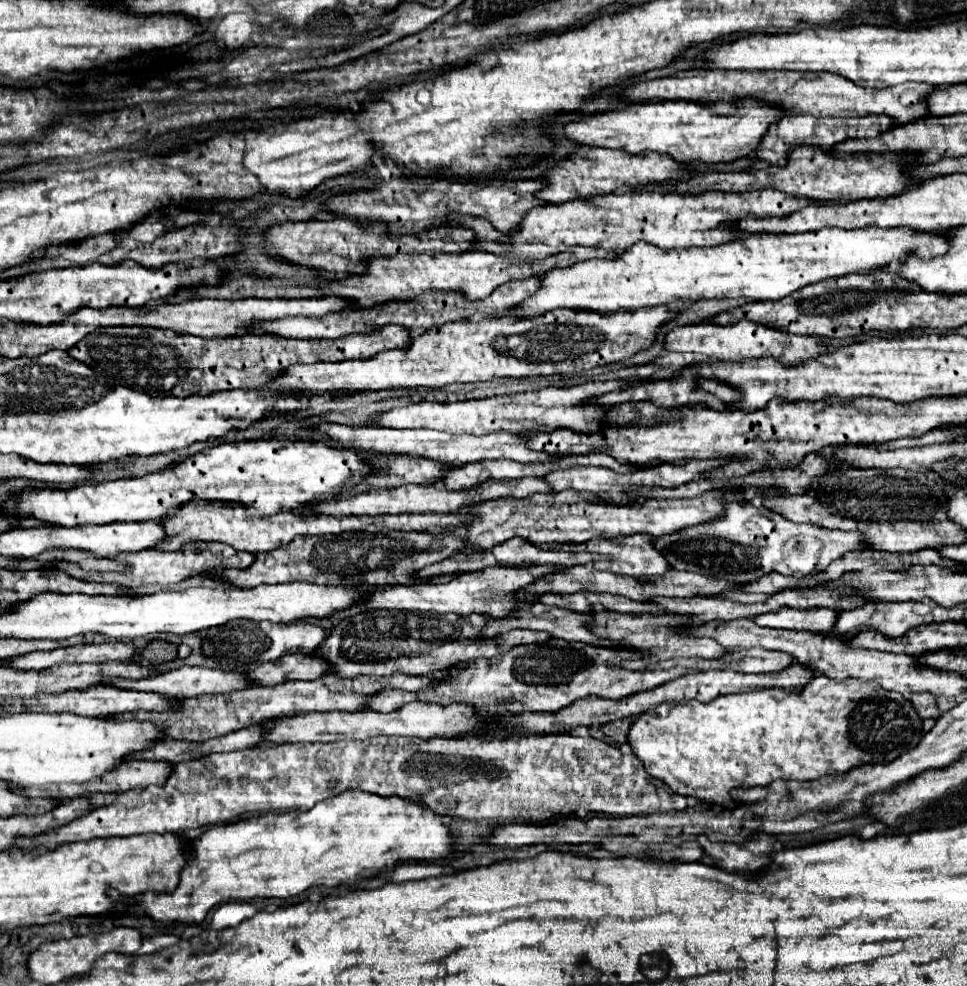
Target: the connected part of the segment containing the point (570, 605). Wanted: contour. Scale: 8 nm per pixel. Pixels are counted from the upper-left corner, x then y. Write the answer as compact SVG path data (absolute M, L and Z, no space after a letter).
M584 591L574 593L574 595L548 593L548 595L542 595L540 601L546 603L546 605L554 605L554 607L570 609L570 611L580 611L580 613L590 613L590 609L592 609L592 595L588 599L588 595Z

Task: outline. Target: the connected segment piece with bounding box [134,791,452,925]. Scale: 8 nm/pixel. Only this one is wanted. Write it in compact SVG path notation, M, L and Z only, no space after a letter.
M346 791L342 795L336 795L336 797L328 797L326 801L320 801L314 809L310 811L288 811L288 813L278 813L278 815L256 815L256 817L248 817L248 819L240 819L236 823L228 823L228 825L218 825L218 827L210 827L208 831L204 831L200 837L192 839L188 843L188 863L186 867L180 871L180 883L174 891L170 893L142 893L142 895L136 895L134 897L134 905L140 905L142 913L148 915L150 919L154 921L160 921L160 923L184 923L184 925L198 925L206 919L208 911L222 905L222 903L228 903L228 901L250 901L250 899L268 899L268 897L278 897L278 899L286 899L286 897L296 897L300 895L302 891L314 887L314 885L320 885L320 887L338 887L340 883L356 883L356 879L360 877L360 873L368 873L370 877L382 873L382 871L390 871L394 869L394 865L398 861L434 861L434 859L440 859L440 857L446 857L448 855L448 849L450 849L450 829L448 825L442 821L440 815L424 809L422 805L418 803L412 803L412 801L404 801L404 799L398 799L396 795L392 797L380 797L380 795L374 795L374 793L366 793L366 791Z

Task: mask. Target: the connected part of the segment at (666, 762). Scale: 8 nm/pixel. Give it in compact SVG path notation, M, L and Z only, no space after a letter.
M816 675L802 693L788 693L784 689L762 689L762 691L750 691L750 693L734 693L734 695L722 695L710 703L662 703L656 709L646 711L644 715L640 715L634 725L630 727L628 733L628 743L632 745L636 757L644 763L646 771L656 777L662 779L674 793L684 795L684 797L694 797L698 801L708 801L708 803L718 803L722 807L734 807L736 803L730 797L732 789L750 789L750 787L768 787L772 781L782 779L782 781L816 781L820 777L834 777L834 775L842 775L846 771L852 771L854 767L860 765L882 765L882 763L892 763L892 759L896 759L898 755L902 755L904 751L908 751L910 747L916 747L922 739L924 731L922 731L922 719L918 717L918 713L914 711L912 703L908 697L898 695L894 691L886 691L882 687L874 685L866 685L862 681L856 679L844 679L844 681L836 681L830 679L826 675Z

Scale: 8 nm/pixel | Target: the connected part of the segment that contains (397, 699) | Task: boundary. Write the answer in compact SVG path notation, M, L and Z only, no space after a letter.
M388 689L388 691L382 691L376 697L372 697L370 707L376 711L394 711L410 701L418 701L418 693L402 693L398 689Z

